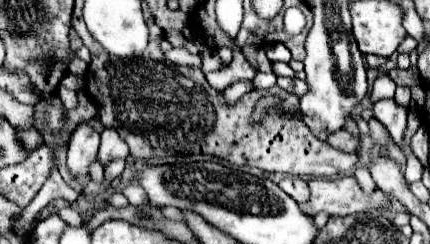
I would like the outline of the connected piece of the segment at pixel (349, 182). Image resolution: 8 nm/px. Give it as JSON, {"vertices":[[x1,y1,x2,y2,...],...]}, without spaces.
{"vertices":[[343,176,337,180,329,178,313,178,309,180,311,198,299,208,307,216,315,216,319,212,327,212,329,216,349,216,357,212,367,212,371,208,387,208,387,196,381,190,373,190,373,194,365,196,355,178]]}

